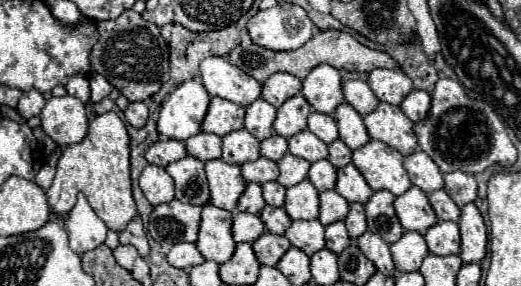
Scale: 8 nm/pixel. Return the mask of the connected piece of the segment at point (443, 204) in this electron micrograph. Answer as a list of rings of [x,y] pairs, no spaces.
[[[435,190],[429,194],[429,204],[433,206],[435,214],[439,220],[453,220],[457,222],[461,216],[461,210],[457,208],[457,204],[445,194],[445,190]]]

